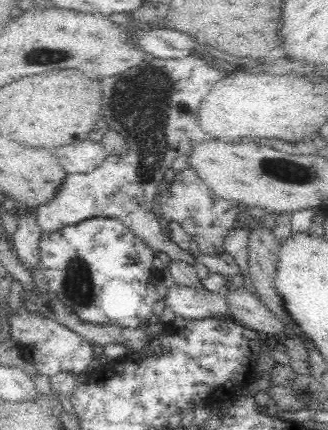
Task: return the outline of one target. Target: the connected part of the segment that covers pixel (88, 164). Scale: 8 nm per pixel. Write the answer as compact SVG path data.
M79 141L57 149L57 159L66 174L87 174L97 169L108 156L101 142Z

